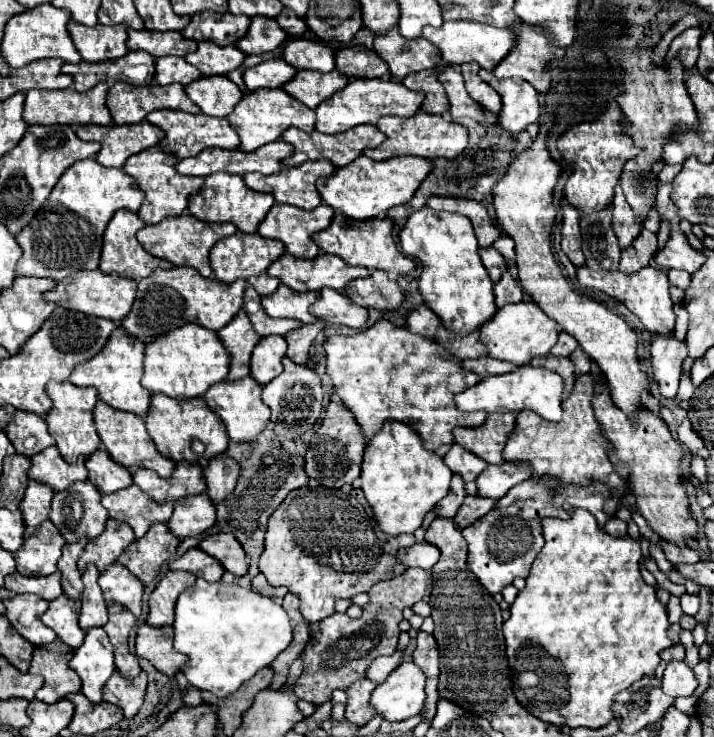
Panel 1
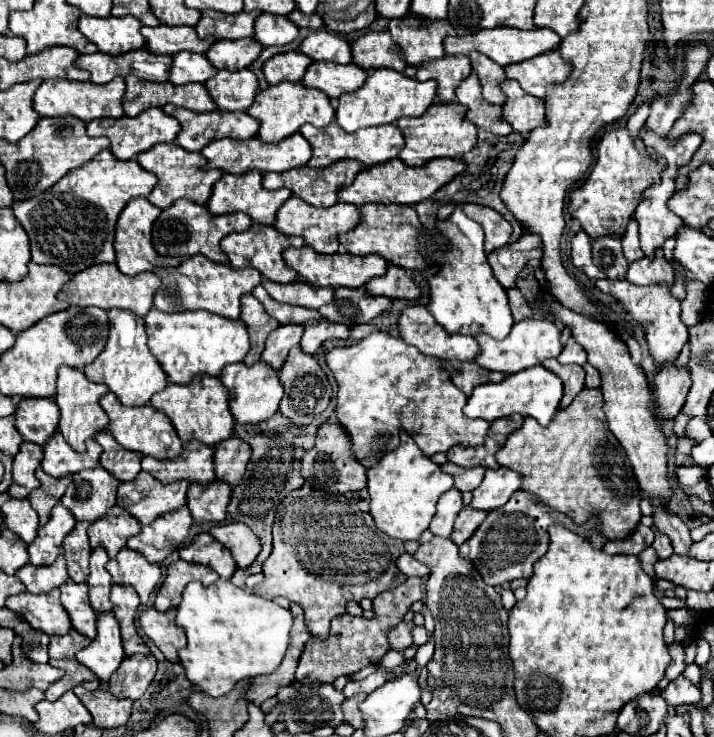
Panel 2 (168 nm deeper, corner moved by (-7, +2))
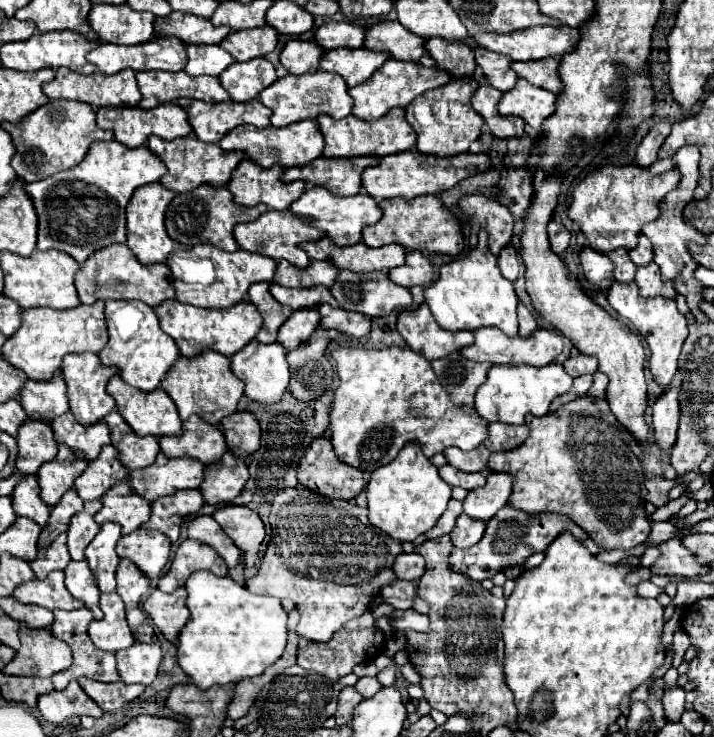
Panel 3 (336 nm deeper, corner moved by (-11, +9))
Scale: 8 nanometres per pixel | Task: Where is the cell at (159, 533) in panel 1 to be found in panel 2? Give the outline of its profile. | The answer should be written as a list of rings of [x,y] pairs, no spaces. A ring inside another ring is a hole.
[[[187,506],[155,518],[151,524],[127,542],[129,548],[143,552],[149,562],[163,562],[171,552],[175,552],[187,538],[193,524]]]

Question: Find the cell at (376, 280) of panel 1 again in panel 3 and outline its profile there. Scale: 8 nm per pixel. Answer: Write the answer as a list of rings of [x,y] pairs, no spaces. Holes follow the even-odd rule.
[[[409,253],[401,267],[389,271],[389,279],[401,287],[415,287],[415,285],[431,285],[433,281],[433,267],[427,257],[421,253]]]

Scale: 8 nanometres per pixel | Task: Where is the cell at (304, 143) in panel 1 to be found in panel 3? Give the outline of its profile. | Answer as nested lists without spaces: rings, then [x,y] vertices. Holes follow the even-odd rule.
[[[391,109],[383,121],[359,121],[357,117],[349,115],[345,119],[331,119],[327,115],[317,117],[319,129],[325,139],[323,157],[385,157],[391,153],[401,153],[415,147],[415,131],[405,119],[405,109]]]

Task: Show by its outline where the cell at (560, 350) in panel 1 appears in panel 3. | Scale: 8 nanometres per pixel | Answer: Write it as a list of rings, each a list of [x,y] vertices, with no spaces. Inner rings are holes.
[[[579,353],[575,357],[569,357],[565,363],[563,363],[565,371],[571,375],[571,377],[579,377],[583,373],[595,373],[597,371],[597,359],[591,357],[591,355],[585,355],[585,353]]]

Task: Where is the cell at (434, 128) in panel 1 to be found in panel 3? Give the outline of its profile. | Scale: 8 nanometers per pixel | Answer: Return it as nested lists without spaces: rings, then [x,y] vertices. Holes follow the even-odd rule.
[[[477,79],[471,81],[449,81],[447,85],[433,89],[431,93],[423,93],[423,97],[415,99],[407,109],[407,121],[417,133],[417,151],[423,155],[435,157],[451,157],[469,151],[469,145],[479,139],[483,117],[471,109],[471,95],[479,87]]]

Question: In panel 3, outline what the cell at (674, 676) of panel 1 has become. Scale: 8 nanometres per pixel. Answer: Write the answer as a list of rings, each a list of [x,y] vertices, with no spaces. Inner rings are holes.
[[[679,685],[665,687],[661,701],[663,701],[663,707],[665,707],[667,721],[679,721],[683,711],[685,711],[685,689],[679,687]]]

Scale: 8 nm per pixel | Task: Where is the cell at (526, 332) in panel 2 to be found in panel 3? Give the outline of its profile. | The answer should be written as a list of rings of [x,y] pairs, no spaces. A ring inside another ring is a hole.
[[[481,327],[475,331],[475,343],[461,349],[463,357],[471,361],[491,361],[495,365],[533,365],[533,367],[543,367],[563,351],[563,339],[557,331],[553,329],[535,329],[529,337],[507,337],[501,333],[497,327]]]

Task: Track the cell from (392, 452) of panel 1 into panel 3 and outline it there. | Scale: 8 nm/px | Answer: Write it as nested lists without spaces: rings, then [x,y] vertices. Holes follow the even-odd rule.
[[[415,441],[407,443],[391,463],[387,463],[383,467],[377,467],[371,473],[371,479],[369,479],[369,485],[367,485],[367,501],[369,501],[369,521],[371,521],[371,525],[379,527],[383,533],[387,533],[389,537],[393,537],[397,541],[413,541],[421,533],[427,533],[437,523],[437,519],[443,515],[443,511],[447,509],[449,499],[451,499],[451,485],[447,485],[439,477],[437,467],[423,455],[421,445],[415,443]]]

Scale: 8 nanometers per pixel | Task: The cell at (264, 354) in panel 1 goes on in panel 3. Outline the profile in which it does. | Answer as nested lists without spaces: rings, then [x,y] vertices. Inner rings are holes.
[[[303,309],[295,311],[279,329],[277,343],[281,343],[287,351],[299,347],[307,337],[317,329],[319,325],[319,313],[317,309]]]

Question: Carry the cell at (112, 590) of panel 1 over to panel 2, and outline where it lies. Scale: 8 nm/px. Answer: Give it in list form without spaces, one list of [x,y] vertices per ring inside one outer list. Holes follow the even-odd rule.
[[[123,548],[115,558],[111,558],[107,562],[107,570],[113,576],[113,582],[131,584],[143,604],[161,578],[161,566],[149,564],[145,556],[139,556],[139,552],[131,548]]]

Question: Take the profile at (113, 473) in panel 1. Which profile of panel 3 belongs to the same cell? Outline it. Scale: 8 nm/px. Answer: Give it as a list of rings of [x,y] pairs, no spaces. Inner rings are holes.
[[[115,411],[105,417],[105,423],[109,425],[111,441],[119,453],[119,461],[129,473],[155,461],[159,453],[159,441],[155,441],[155,437],[135,437],[135,433],[127,429],[127,423]]]

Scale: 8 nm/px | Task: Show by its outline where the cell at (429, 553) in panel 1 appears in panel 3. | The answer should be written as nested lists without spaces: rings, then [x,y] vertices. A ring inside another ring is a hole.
[[[401,553],[395,559],[393,569],[399,579],[415,581],[425,573],[425,561],[423,561],[423,557],[419,557],[419,553]]]

